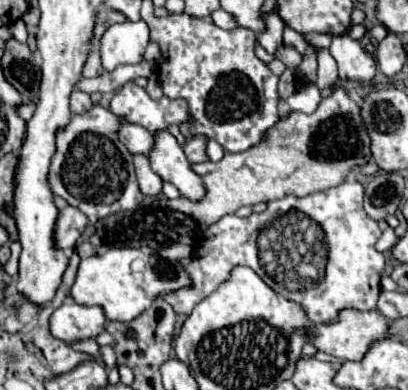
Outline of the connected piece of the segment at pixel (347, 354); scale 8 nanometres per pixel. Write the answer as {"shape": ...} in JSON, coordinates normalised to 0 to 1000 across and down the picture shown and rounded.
{"shape":[[[838,795],[833,805],[833,821],[819,826],[819,831],[770,831],[760,841],[760,856],[765,856],[765,882],[799,903],[799,908],[814,908],[833,923],[887,923],[892,908],[902,903],[902,892],[922,877],[922,872],[936,872],[936,867],[961,867],[956,856],[956,831],[946,821],[941,805],[931,800],[882,800],[882,795]]]}

